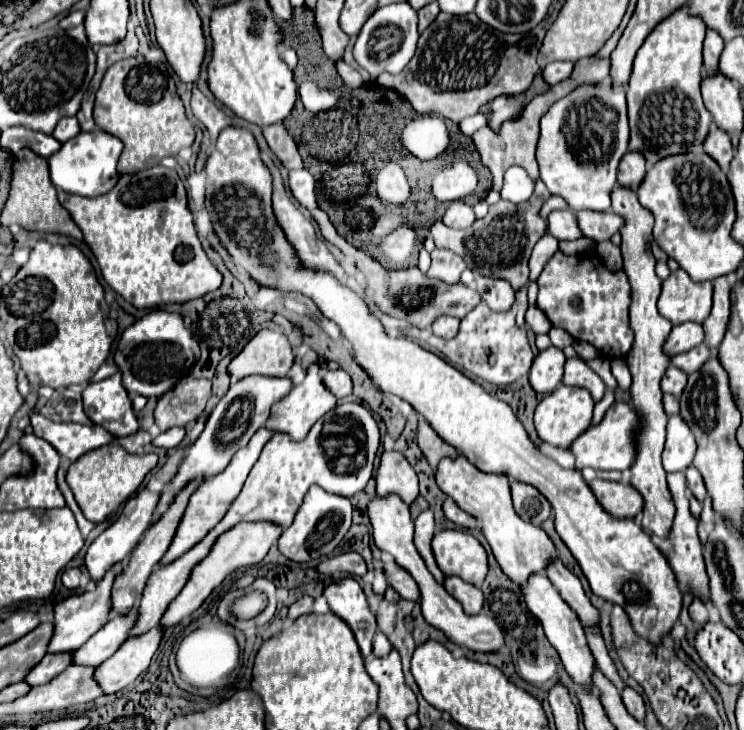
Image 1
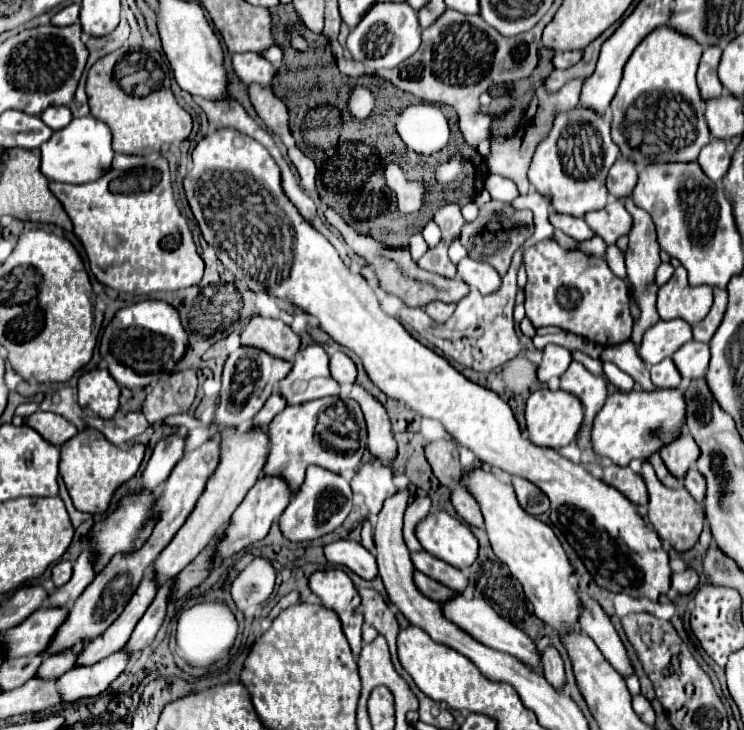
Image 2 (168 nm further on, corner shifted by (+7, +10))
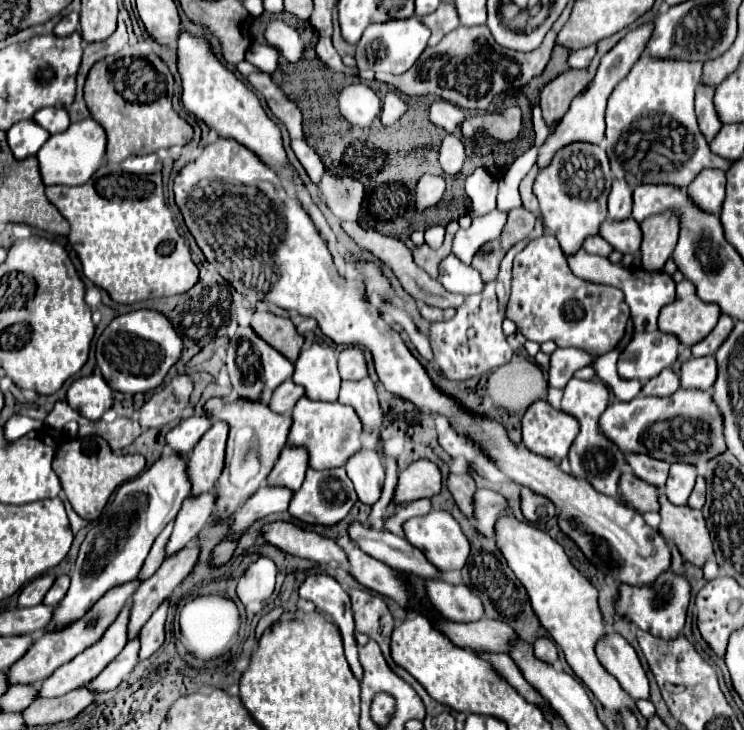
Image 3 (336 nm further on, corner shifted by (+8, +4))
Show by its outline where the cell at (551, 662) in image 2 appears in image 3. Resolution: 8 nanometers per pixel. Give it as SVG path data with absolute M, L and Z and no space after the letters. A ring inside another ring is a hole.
M538 638L534 642L534 654L536 654L536 658L546 660L548 664L554 664L558 660L558 650L556 650L554 642L548 638Z

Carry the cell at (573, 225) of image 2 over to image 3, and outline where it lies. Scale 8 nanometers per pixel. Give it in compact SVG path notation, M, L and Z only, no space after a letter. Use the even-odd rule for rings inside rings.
M592 236L584 240L584 250L590 254L598 254L598 256L608 256L614 248L600 236Z

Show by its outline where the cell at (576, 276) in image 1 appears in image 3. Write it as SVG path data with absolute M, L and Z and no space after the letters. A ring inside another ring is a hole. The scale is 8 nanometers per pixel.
M544 234L542 238L532 240L516 258L514 258L514 270L512 270L512 294L506 308L506 318L514 320L518 330L538 344L546 340L554 340L558 348L580 348L586 350L592 356L602 356L616 348L616 344L622 340L626 322L628 322L630 310L624 302L624 292L614 286L596 284L582 280L574 276L566 264L566 258L560 250L560 244L552 234Z

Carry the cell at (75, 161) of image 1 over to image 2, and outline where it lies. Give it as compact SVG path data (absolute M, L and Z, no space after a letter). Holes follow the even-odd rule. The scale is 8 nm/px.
M93 116L73 118L69 126L53 132L53 136L41 146L41 172L47 176L47 180L55 182L93 182L111 168L111 160L111 130Z

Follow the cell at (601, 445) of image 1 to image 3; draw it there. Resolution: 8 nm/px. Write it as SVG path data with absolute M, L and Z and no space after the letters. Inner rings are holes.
M678 388L668 398L636 396L630 402L614 402L600 416L600 430L612 438L624 454L648 454L652 458L686 464L706 464L710 458L726 452L722 436L722 416L712 402L712 392Z

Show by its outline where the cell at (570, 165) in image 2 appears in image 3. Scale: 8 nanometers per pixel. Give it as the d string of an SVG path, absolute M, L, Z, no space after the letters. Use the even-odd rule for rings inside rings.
M574 142L556 152L552 162L542 168L534 182L534 194L540 202L544 226L554 234L566 254L582 248L586 236L598 234L600 222L608 216L606 198L612 184L612 170L602 146L590 142Z

